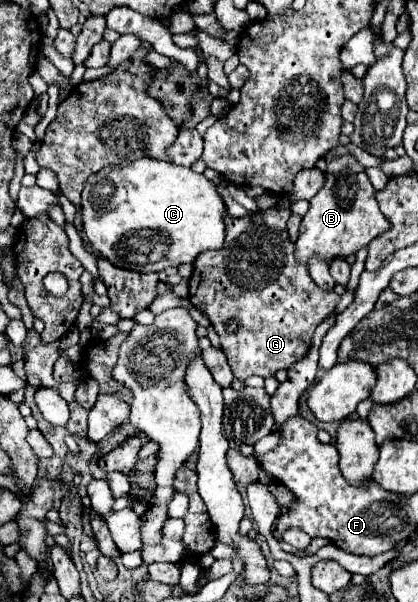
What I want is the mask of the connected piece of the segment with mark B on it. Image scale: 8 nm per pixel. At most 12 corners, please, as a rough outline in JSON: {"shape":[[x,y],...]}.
{"shape":[[351,154],[329,162],[297,258],[355,254],[387,228]]}

